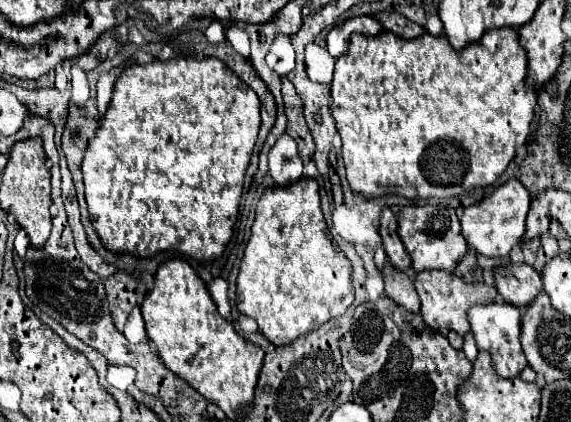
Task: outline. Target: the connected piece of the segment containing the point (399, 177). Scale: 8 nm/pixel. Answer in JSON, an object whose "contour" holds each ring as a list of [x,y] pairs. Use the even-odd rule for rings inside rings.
{"contour":[[[504,26],[504,28],[494,28],[486,30],[484,38],[470,42],[464,46],[462,52],[454,50],[446,36],[432,36],[432,34],[422,34],[418,38],[406,40],[400,36],[394,36],[392,32],[380,32],[376,34],[378,38],[364,38],[364,34],[352,34],[350,38],[350,50],[346,56],[340,56],[336,60],[336,70],[332,78],[332,116],[338,128],[338,134],[342,136],[342,160],[346,166],[346,176],[354,192],[360,192],[364,196],[378,196],[378,194],[388,194],[394,190],[398,196],[406,198],[450,198],[450,196],[460,196],[466,190],[478,188],[478,186],[488,186],[498,180],[498,176],[506,170],[506,166],[512,162],[516,148],[526,142],[530,136],[530,124],[534,120],[534,108],[536,108],[536,98],[538,90],[526,82],[526,54],[522,46],[518,44],[518,32],[516,28]]]}

